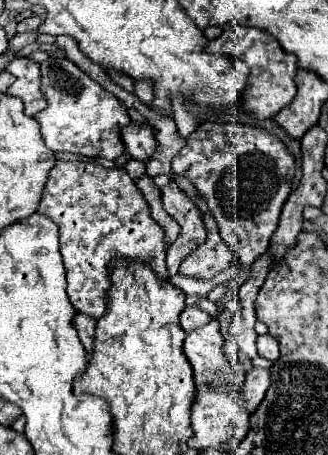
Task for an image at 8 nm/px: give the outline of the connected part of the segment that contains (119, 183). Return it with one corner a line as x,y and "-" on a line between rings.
58,160
50,178
46,182
46,190
38,208
40,214
52,218
60,228
60,252
66,266
68,278
68,298
78,312
92,316
94,320
106,312
106,294
110,288
110,268
108,264
114,258
130,258
148,262
160,278
166,278
166,242
164,230
152,220
150,206
146,204
142,192
136,188
134,180
128,176
124,168
104,168
96,162
70,162

